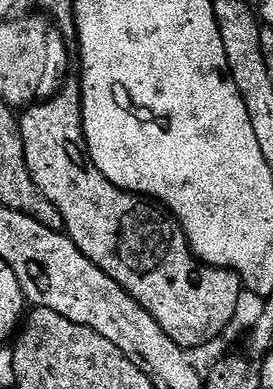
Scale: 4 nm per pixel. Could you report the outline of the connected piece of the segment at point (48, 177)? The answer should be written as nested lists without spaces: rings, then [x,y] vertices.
[[[65,77],[55,96],[47,102],[37,102],[27,107],[19,123],[24,141],[24,159],[28,171],[32,173],[32,182],[46,196],[46,200],[58,208],[64,221],[64,230],[76,247],[91,262],[98,264],[102,272],[109,274],[131,298],[138,300],[138,304],[142,304],[142,308],[146,308],[150,316],[158,320],[162,332],[166,332],[174,344],[193,348],[219,339],[226,324],[230,324],[230,316],[234,316],[234,304],[238,304],[242,289],[240,278],[232,270],[201,262],[189,248],[188,237],[179,222],[151,201],[119,190],[92,165],[92,157],[88,154],[84,140],[84,109],[79,77]]]

